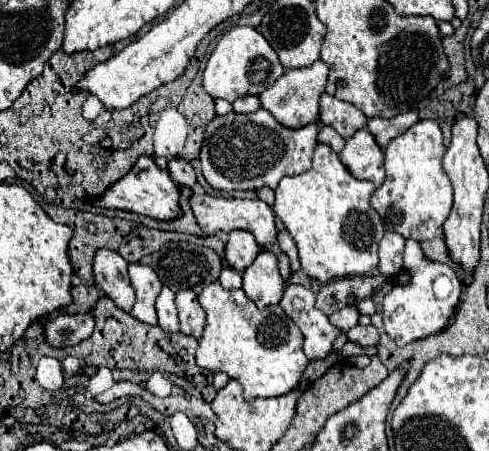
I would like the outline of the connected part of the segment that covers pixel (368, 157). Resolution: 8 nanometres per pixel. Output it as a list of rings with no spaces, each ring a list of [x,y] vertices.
[[[360,128],[352,138],[346,140],[340,158],[358,180],[370,180],[376,184],[376,188],[382,186],[384,150],[378,146],[368,128]]]

